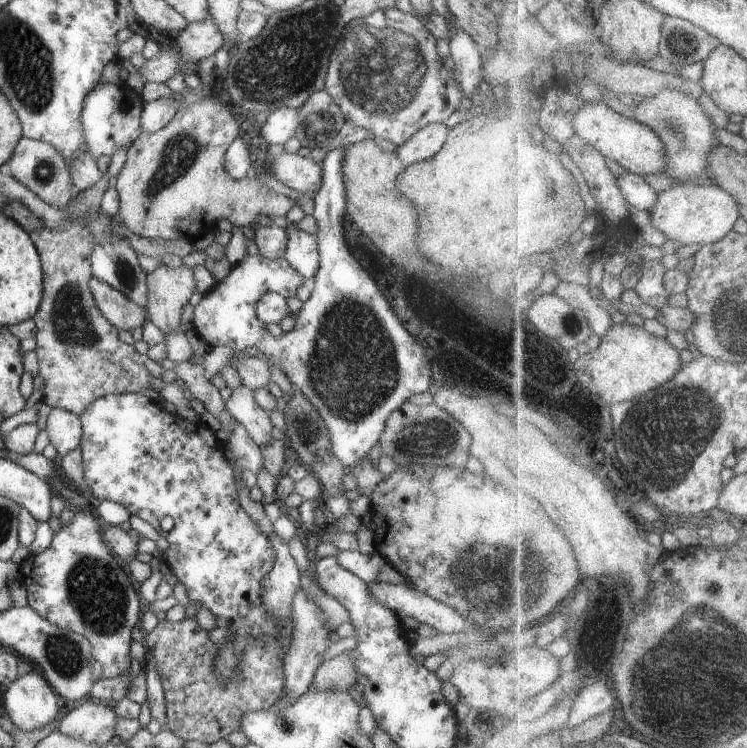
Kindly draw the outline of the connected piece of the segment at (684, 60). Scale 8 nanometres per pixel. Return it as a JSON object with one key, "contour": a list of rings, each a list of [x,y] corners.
{"contour":[[[667,15],[661,44],[666,64],[684,67],[707,61],[722,46],[722,40],[692,21]]]}

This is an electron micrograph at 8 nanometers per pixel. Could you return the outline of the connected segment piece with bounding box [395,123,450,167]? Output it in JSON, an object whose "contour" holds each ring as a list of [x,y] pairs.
{"contour":[[[430,123],[412,134],[404,144],[397,148],[398,158],[410,166],[432,158],[446,142],[450,129],[444,123]]]}

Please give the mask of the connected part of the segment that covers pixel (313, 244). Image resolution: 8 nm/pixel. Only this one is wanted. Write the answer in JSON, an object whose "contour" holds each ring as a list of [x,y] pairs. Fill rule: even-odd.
{"contour":[[[288,222],[285,229],[288,234],[288,244],[283,257],[302,278],[308,280],[315,276],[319,267],[317,240],[312,234],[298,230],[292,222]]]}

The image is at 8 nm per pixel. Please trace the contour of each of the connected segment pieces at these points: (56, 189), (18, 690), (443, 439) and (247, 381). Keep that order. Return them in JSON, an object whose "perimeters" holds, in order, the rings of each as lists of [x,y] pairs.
{"perimeters":[[[[23,136],[6,163],[5,170],[10,173],[12,178],[26,186],[32,194],[36,194],[38,198],[46,202],[48,206],[63,209],[72,200],[73,191],[70,188],[70,184],[73,184],[72,175],[65,165],[63,156],[50,142],[29,139]]],[[[38,669],[15,678],[2,700],[8,718],[24,732],[46,728],[60,716],[58,696]]],[[[406,401],[399,406],[386,421],[382,436],[379,438],[381,454],[390,456],[396,464],[428,464],[432,466],[454,466],[464,468],[471,456],[470,432],[452,418],[452,414],[444,412],[436,403],[429,405],[415,405]]],[[[236,352],[236,360],[232,362],[232,367],[238,372],[240,382],[250,388],[265,388],[270,384],[270,366],[267,364],[267,359],[259,355],[252,357],[246,352]]]]}

